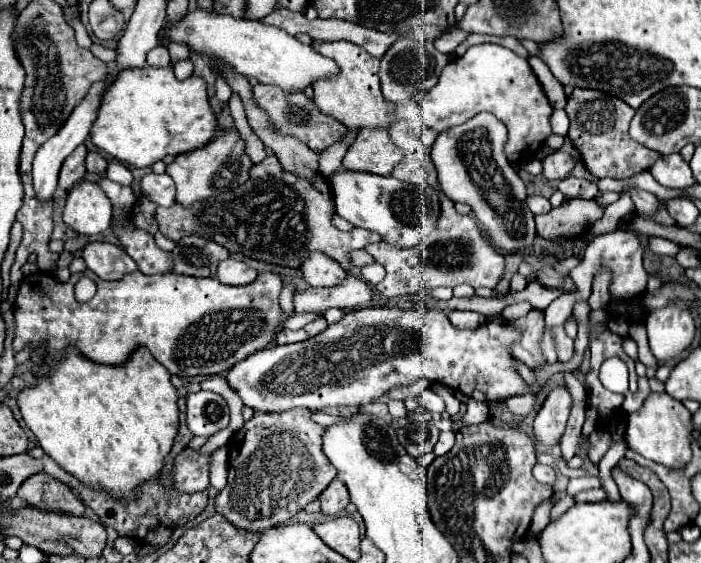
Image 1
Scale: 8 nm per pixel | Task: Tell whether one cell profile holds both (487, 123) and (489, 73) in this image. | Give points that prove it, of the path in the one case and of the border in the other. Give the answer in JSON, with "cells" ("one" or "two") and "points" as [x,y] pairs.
{"cells":"two","points":[[448,129],[464,124],[467,120],[474,118],[481,112],[490,112],[507,127],[508,140],[504,147],[507,158]]}

